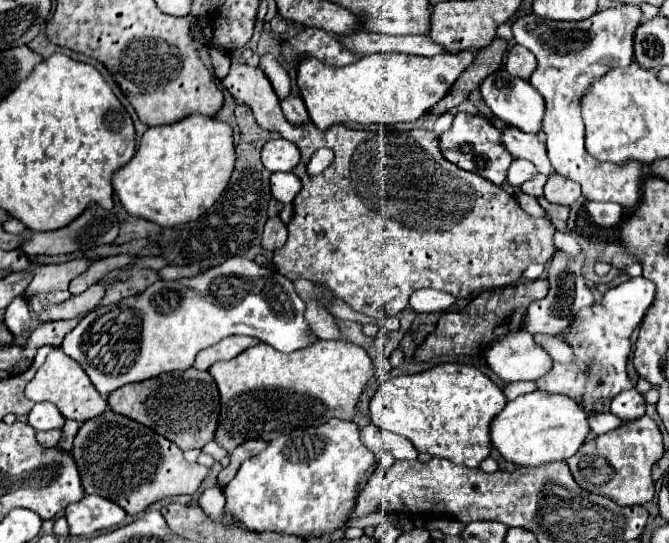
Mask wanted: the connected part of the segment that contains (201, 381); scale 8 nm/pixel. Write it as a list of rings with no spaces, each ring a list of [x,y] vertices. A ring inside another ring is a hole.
[[[189,368],[183,372],[169,372],[147,382],[125,384],[109,396],[111,410],[129,416],[157,434],[165,436],[181,450],[201,450],[215,438],[219,424],[219,390],[209,372]]]

